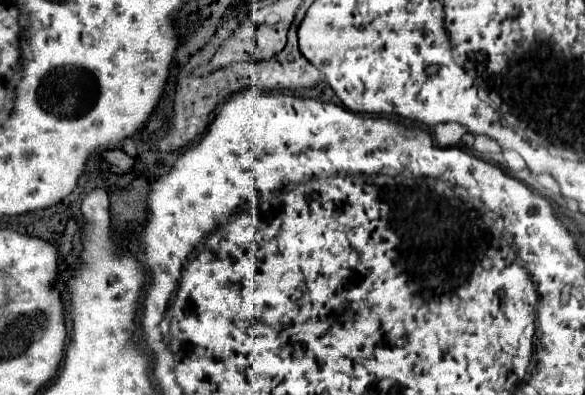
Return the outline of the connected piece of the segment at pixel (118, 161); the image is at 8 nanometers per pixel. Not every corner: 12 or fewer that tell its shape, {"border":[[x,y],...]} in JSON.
{"border":[[123,150],[105,152],[109,168],[115,174],[127,174],[135,166]]}

